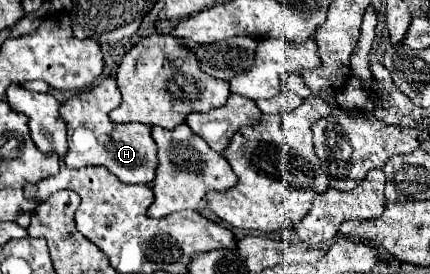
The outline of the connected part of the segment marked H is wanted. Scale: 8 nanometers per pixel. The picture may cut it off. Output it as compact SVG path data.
M106 77L100 85L76 93L62 107L60 113L64 121L70 125L70 141L66 165L72 169L88 167L88 165L104 165L124 183L152 183L158 167L158 149L152 139L150 125L114 125L108 113L120 105L120 91L116 87L114 77Z

